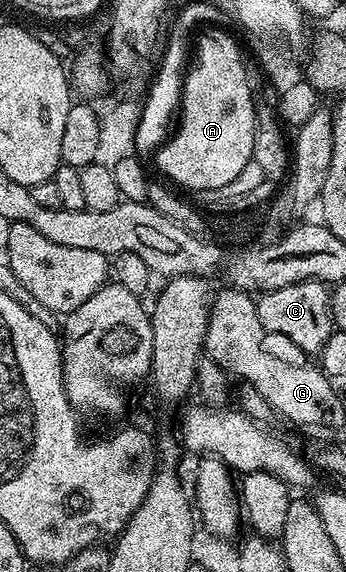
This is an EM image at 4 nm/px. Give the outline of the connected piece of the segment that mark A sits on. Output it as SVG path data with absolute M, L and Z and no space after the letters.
M225 30L204 31L207 33L196 44L194 41L193 63L185 72L177 127L153 156L156 166L172 180L170 181L172 185L180 184L175 185L180 189L191 188L192 193L229 186L229 182L233 182L233 178L237 178L237 174L241 174L241 170L245 170L245 166L252 163L251 155L257 131L255 122L257 100L249 82L246 81L246 70L242 64L244 53L239 50L238 42L229 33L221 31Z

